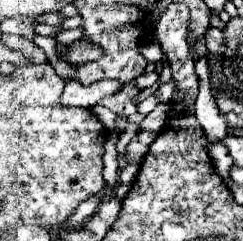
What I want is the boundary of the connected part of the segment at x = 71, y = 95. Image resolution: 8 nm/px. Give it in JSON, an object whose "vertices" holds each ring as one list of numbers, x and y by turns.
{"vertices":[[79,80,65,82,65,90,61,94,63,106,81,106,81,108,93,108,101,98,115,94,121,88,119,82,111,80,99,80,95,84,83,86]]}

